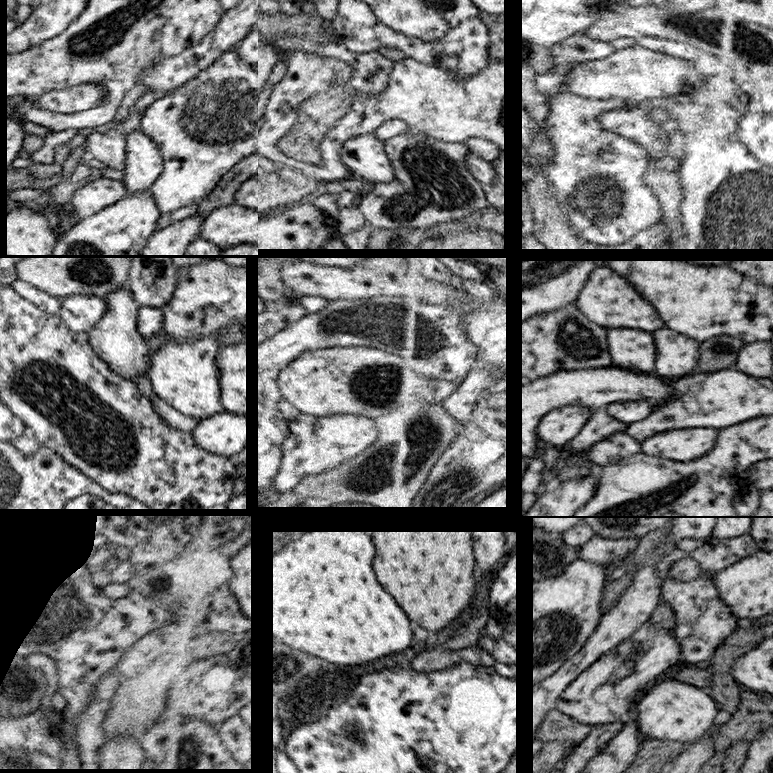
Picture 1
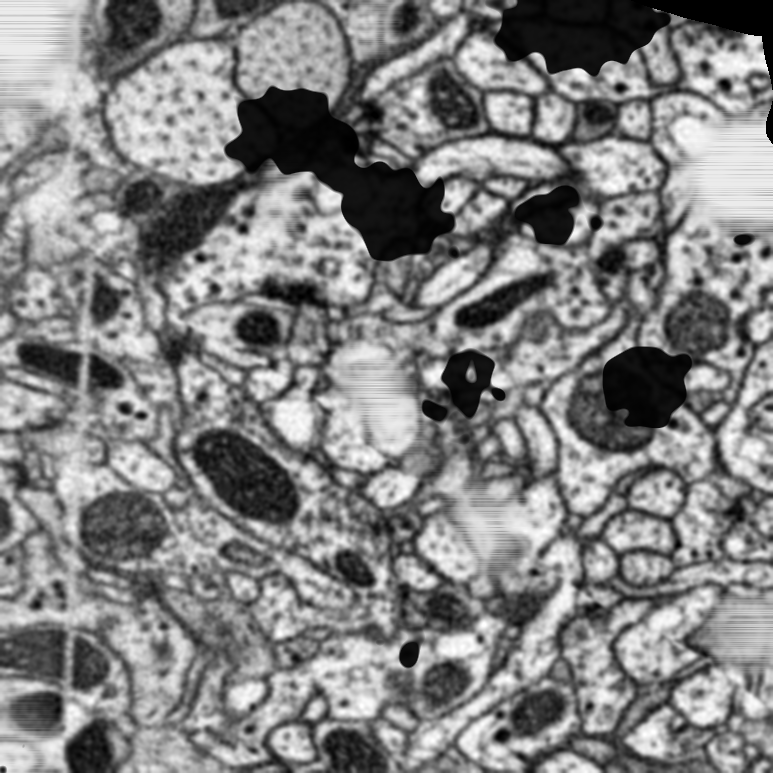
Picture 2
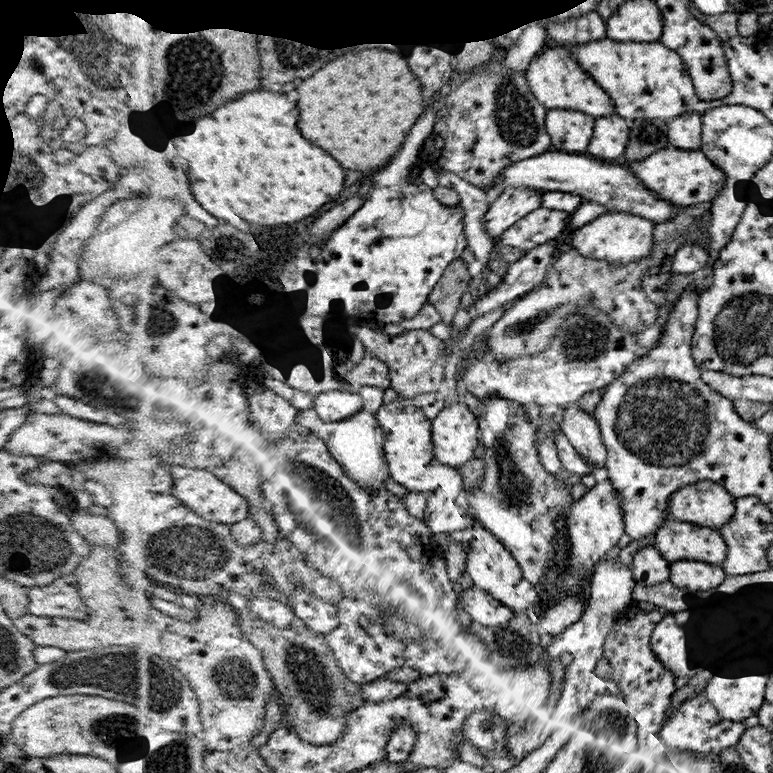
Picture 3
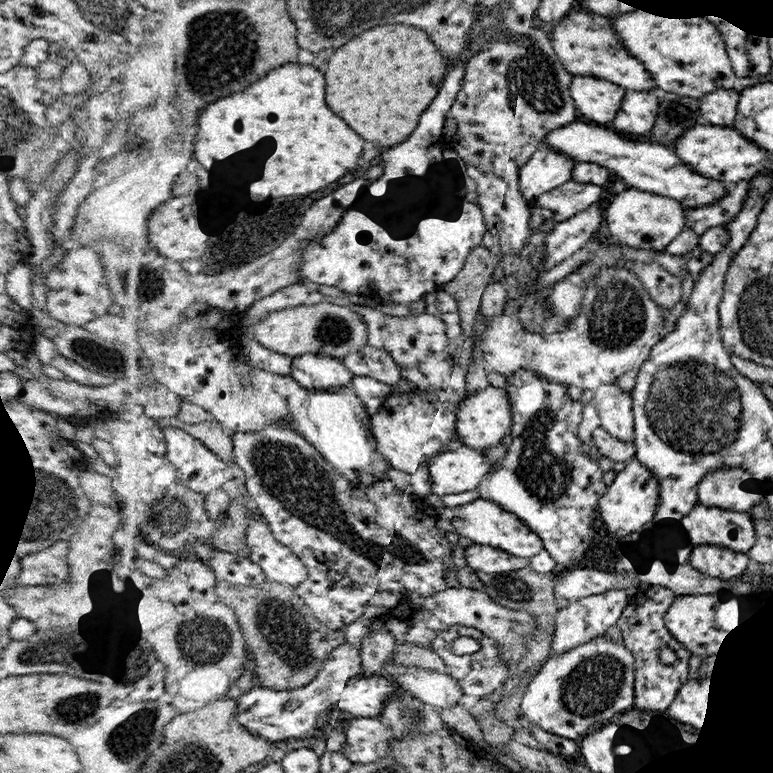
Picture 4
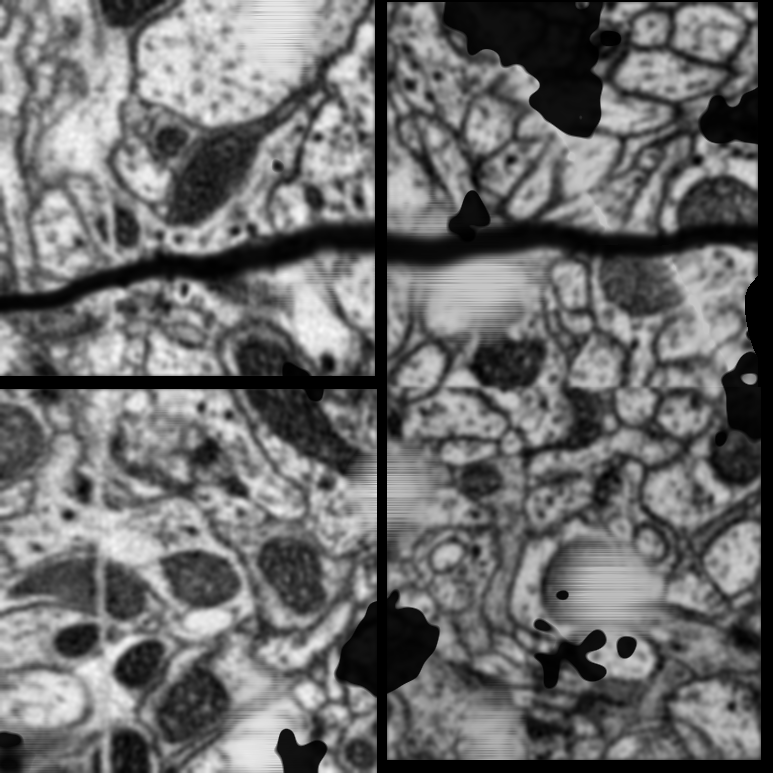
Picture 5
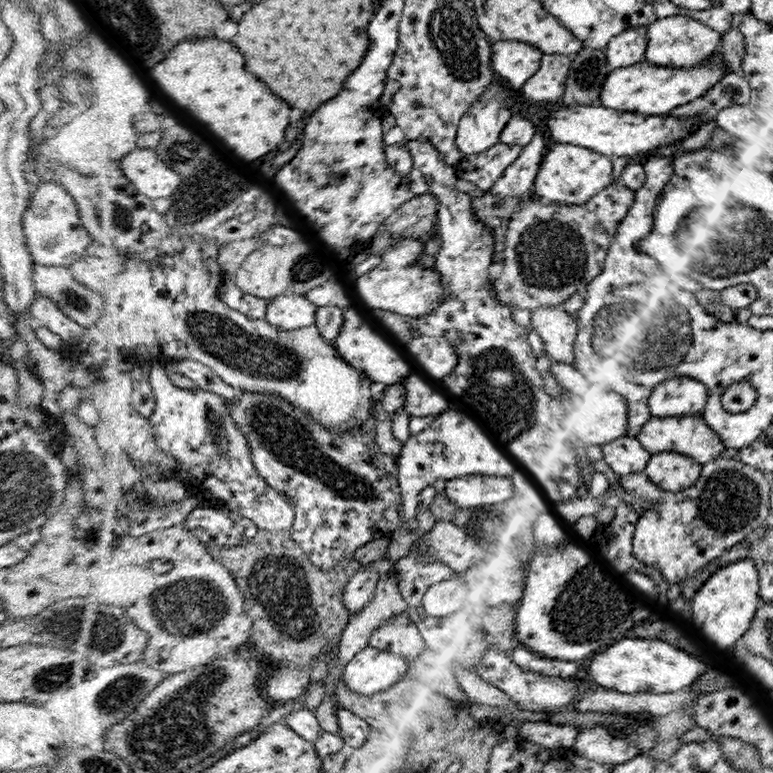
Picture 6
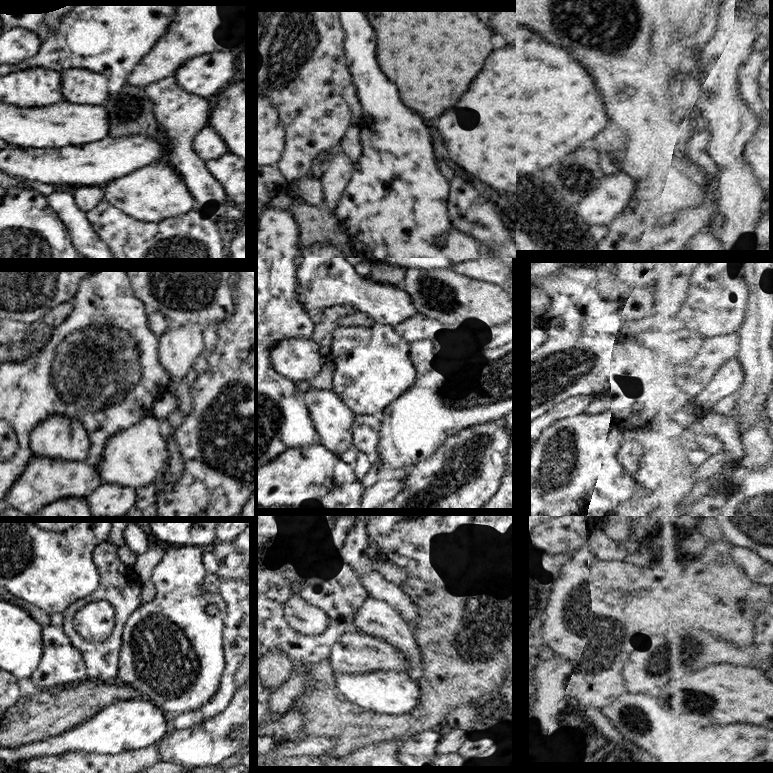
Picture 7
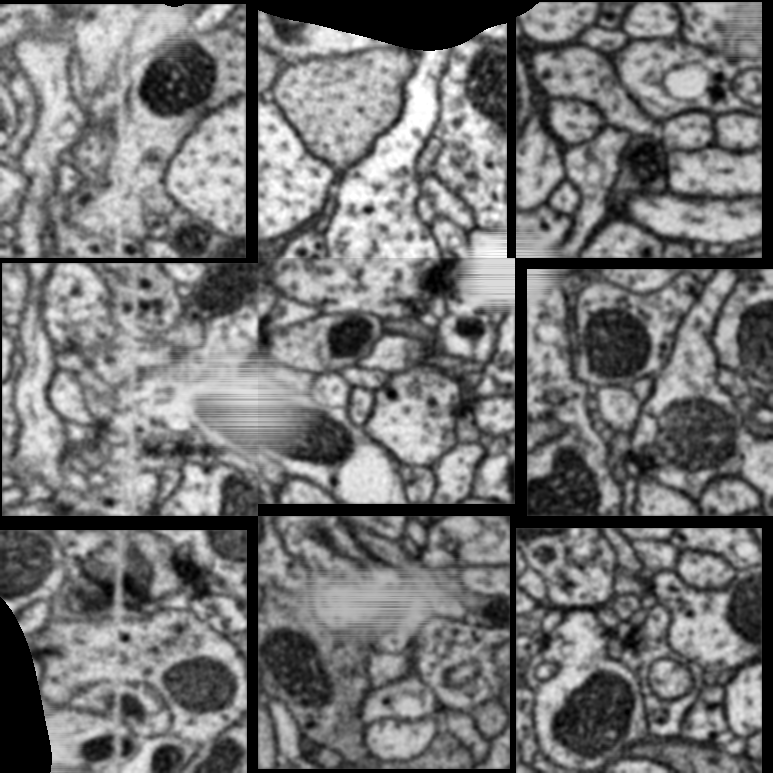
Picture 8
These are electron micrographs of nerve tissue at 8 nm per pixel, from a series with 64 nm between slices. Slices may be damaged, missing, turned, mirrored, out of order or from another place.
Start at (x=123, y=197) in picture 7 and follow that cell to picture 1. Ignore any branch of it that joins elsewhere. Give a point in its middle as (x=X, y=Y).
(x=683, y=445)

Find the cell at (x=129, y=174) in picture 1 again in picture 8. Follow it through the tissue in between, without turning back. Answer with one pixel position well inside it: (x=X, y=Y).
(x=618, y=407)

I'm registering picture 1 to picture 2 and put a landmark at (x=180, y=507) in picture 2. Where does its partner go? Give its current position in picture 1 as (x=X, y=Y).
(x=29, y=461)

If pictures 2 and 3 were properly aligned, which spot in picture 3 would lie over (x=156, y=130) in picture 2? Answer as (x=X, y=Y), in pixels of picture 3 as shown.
(x=224, y=171)

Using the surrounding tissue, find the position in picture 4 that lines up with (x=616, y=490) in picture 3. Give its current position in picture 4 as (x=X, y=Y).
(x=646, y=477)

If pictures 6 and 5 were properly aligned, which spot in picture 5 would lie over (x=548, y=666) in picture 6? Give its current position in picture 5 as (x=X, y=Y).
(x=543, y=641)

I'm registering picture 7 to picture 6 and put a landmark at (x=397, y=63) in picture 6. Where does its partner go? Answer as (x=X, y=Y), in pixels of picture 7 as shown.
(x=347, y=69)

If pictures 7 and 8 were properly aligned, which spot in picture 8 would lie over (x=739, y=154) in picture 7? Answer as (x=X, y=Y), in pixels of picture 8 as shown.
(x=32, y=186)

